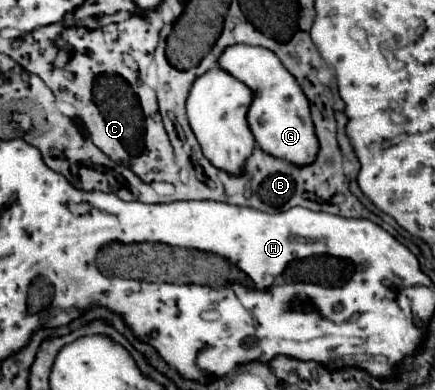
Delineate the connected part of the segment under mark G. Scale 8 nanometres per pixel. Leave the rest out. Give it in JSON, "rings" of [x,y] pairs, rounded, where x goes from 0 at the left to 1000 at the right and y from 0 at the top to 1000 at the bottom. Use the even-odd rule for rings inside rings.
{"rings":[[[529,115],[501,146],[501,167],[570,218],[584,238],[566,300],[589,367],[607,387],[639,397],[639,408],[667,408],[667,418],[713,418],[713,408],[731,397],[731,356],[722,356],[713,269],[703,264],[703,249],[676,197],[648,172],[644,151],[625,131],[584,115]]]}

